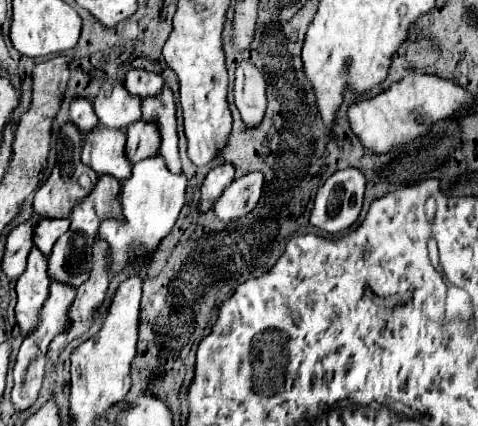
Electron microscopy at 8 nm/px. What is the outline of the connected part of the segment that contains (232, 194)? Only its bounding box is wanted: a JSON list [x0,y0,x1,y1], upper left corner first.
[213,172,263,224]

